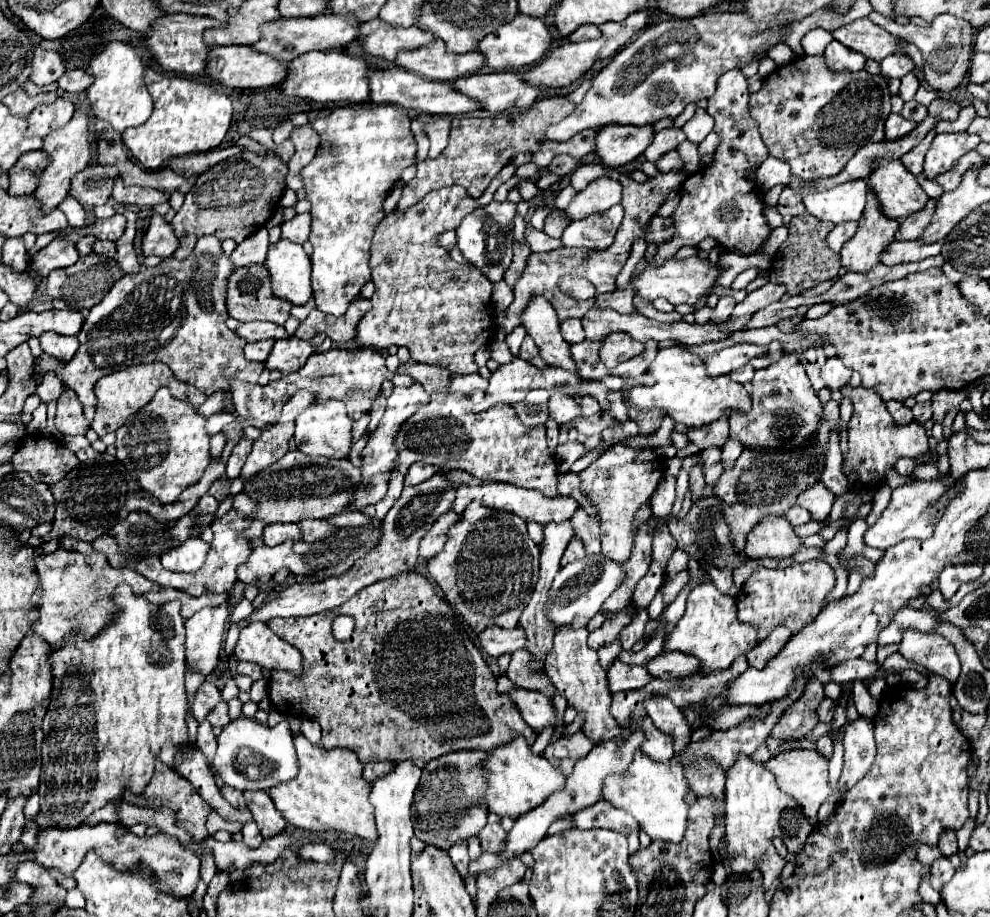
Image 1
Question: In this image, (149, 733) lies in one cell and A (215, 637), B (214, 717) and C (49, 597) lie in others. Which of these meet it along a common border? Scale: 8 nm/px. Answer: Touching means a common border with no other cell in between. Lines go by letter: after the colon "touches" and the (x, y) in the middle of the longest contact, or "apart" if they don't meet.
A: touches (184, 643)
B: apart
C: touches (119, 611)

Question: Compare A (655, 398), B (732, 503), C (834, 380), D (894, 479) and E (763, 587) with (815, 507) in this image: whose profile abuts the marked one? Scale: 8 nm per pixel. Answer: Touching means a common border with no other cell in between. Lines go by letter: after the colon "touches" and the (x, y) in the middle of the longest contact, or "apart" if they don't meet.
A: apart
B: touches (805, 488)
C: apart
D: apart
E: apart

